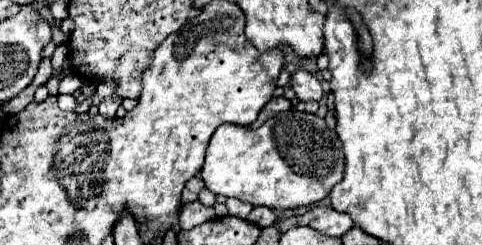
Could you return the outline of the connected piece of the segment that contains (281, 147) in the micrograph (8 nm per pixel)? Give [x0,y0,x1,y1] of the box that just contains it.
[200,111,344,209]

